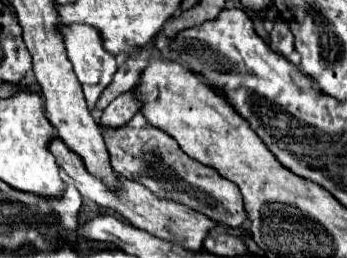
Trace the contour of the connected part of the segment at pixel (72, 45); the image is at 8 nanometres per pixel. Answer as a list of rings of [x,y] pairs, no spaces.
[[[85,24],[61,28],[65,36],[67,56],[75,66],[75,74],[83,86],[87,106],[93,110],[105,86],[109,86],[117,72],[117,60],[111,56],[101,42],[97,30]]]

